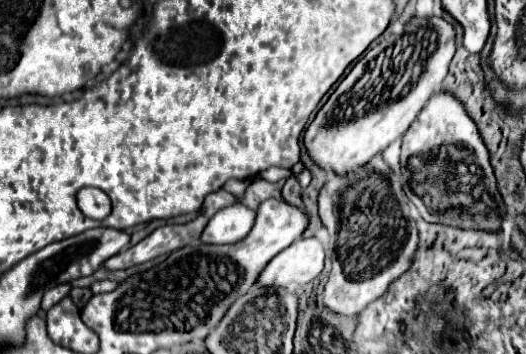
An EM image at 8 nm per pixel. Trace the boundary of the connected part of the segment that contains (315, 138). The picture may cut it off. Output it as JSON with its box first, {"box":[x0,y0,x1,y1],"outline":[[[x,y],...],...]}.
{"box":[304,16,456,174],"outline":[[[432,16],[428,20],[414,18],[404,30],[406,36],[402,36],[400,42],[388,48],[372,46],[366,50],[308,126],[304,144],[312,160],[324,170],[346,174],[366,164],[390,142],[404,136],[418,112],[426,106],[436,88],[440,88],[456,52],[454,26],[440,16]]]}

